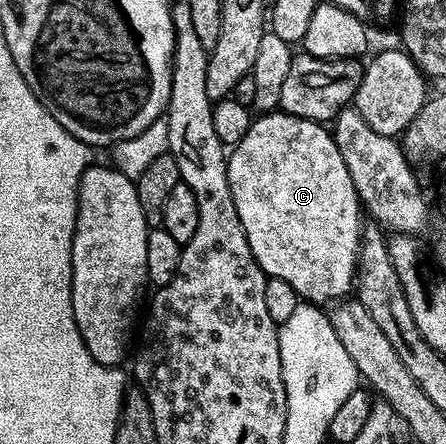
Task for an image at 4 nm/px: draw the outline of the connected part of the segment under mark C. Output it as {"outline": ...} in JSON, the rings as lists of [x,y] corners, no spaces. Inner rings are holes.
{"outline":[[[279,109],[257,114],[252,120],[250,129],[246,129],[246,137],[242,137],[242,141],[238,141],[236,146],[231,148],[228,155],[228,180],[230,193],[234,197],[234,209],[238,209],[238,221],[242,221],[242,229],[246,229],[246,241],[250,241],[250,253],[254,253],[258,265],[267,278],[287,281],[294,288],[294,293],[300,295],[301,300],[312,305],[325,305],[324,303],[331,304],[333,301],[343,300],[353,290],[356,278],[356,258],[360,252],[362,204],[354,189],[350,169],[346,169],[346,161],[342,161],[342,153],[338,153],[338,145],[333,132],[325,124],[287,115],[285,111]]]}

